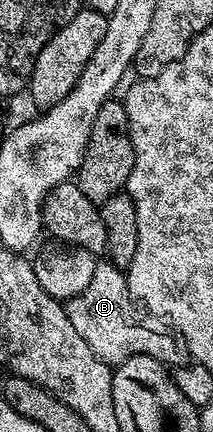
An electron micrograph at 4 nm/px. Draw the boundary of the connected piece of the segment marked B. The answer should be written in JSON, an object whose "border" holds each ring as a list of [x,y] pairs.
{"border":[[[108,261],[96,264],[91,283],[64,304],[75,333],[87,341],[91,353],[103,362],[116,365],[136,355],[150,355],[170,369],[190,362],[189,351],[163,321],[151,317],[129,295],[129,281],[122,268]]]}

